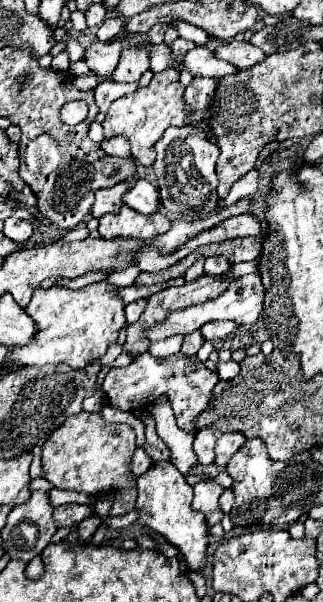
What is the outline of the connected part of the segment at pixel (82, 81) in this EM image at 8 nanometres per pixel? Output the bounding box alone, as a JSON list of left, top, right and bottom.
[73,74,98,91]

